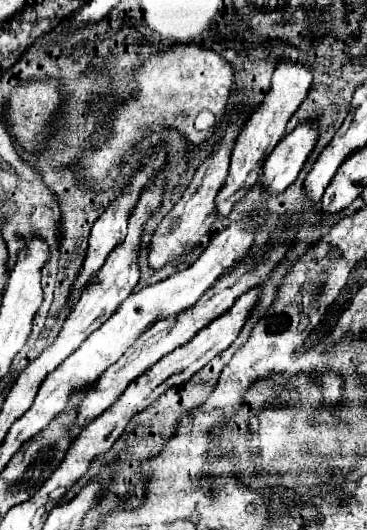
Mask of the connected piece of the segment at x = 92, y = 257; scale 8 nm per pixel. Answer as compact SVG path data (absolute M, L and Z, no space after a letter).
M161 150L161 152L155 154L155 156L151 156L149 164L147 164L145 168L141 168L141 170L133 176L133 184L131 184L129 192L127 192L127 194L121 194L121 196L113 202L113 206L111 206L111 208L109 208L109 210L107 210L107 212L105 212L105 214L103 214L103 216L93 224L93 228L91 228L91 236L89 236L89 246L87 246L85 260L83 260L83 264L81 264L81 268L79 268L79 276L77 276L77 280L75 280L75 284L73 284L71 292L69 292L67 304L65 304L67 310L73 310L73 304L77 304L77 300L81 298L79 294L85 290L85 286L87 286L89 280L91 280L91 276L93 276L95 272L101 270L101 264L105 264L105 256L109 256L109 252L113 252L113 248L117 248L117 244L121 244L121 240L125 240L125 236L127 236L127 220L129 220L131 210L133 210L135 204L137 204L139 190L143 188L143 184L147 182L147 178L149 178L155 170L161 168L163 160L165 160L165 150Z

